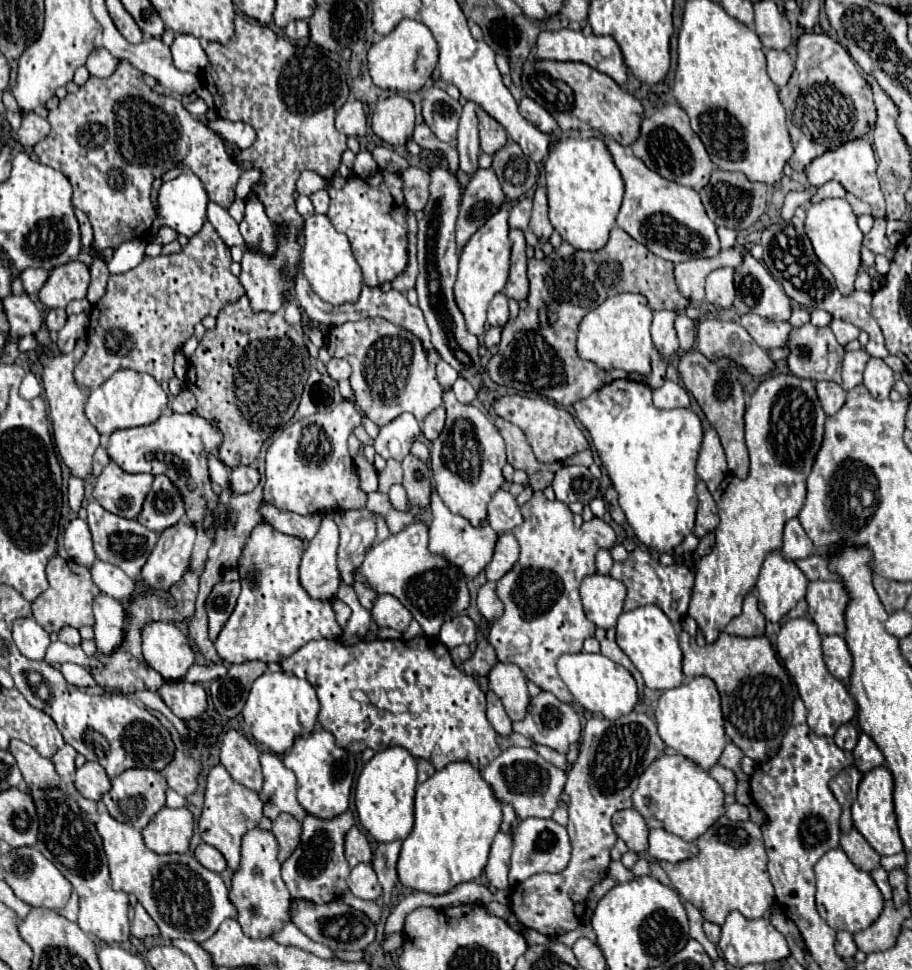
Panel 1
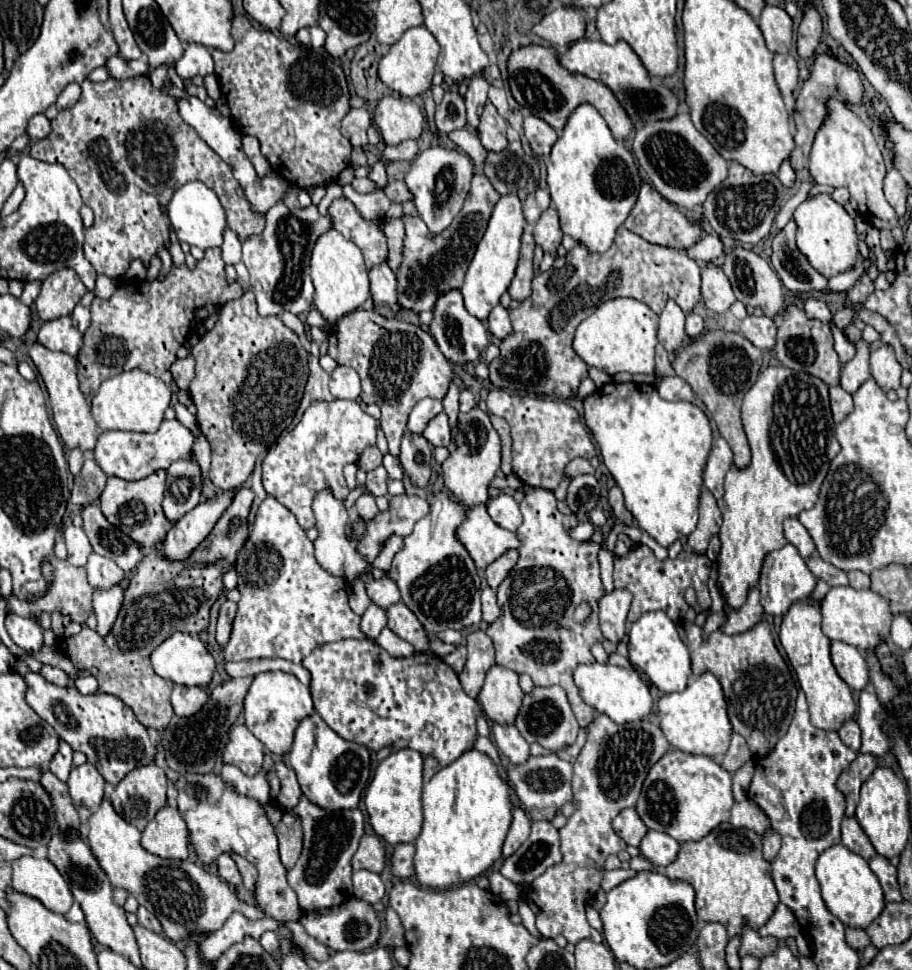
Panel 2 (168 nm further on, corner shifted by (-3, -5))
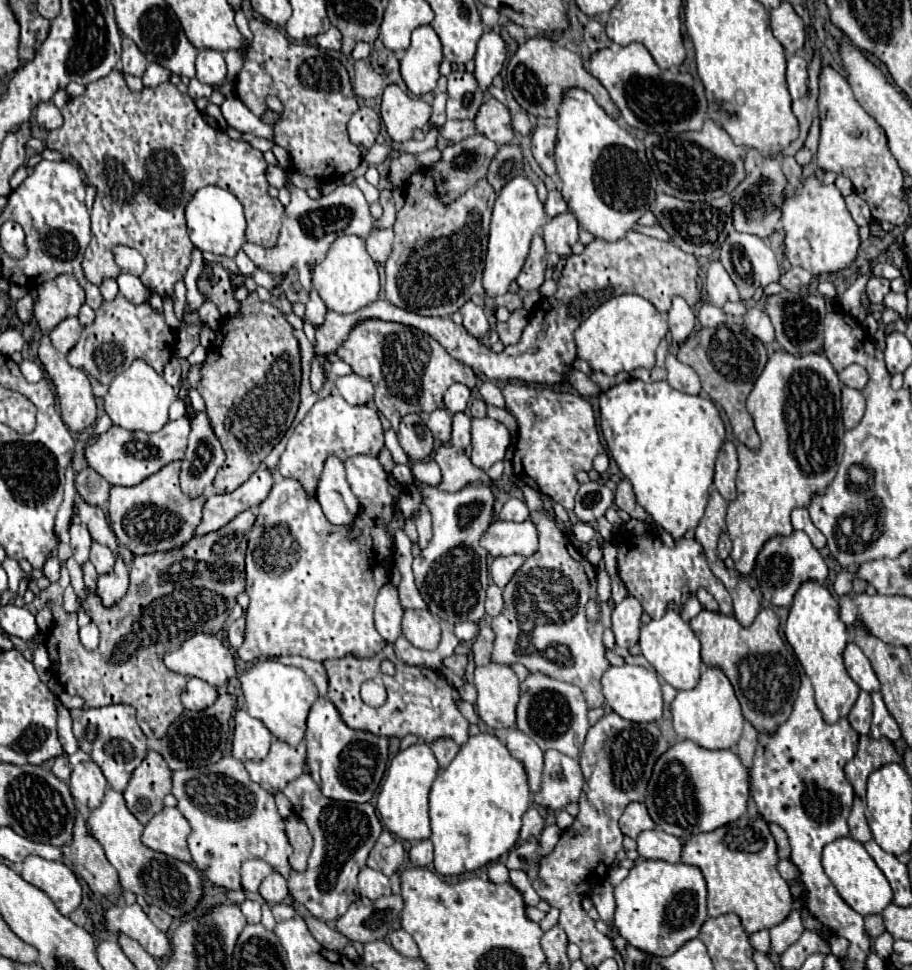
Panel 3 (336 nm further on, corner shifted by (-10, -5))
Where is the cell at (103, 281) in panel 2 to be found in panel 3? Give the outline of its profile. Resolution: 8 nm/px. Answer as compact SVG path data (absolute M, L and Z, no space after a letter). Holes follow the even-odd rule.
M106 279L100 283L100 293L106 301L112 301L116 295L118 295L118 285L114 279Z

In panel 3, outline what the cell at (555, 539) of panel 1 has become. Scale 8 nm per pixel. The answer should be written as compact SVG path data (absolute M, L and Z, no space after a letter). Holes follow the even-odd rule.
M540 495L540 499L544 509L530 513L530 519L538 531L540 547L524 561L524 565L504 587L504 609L492 619L492 629L496 633L492 661L502 665L522 663L530 673L542 673L552 679L578 685L588 709L598 709L604 705L600 677L610 667L606 649L602 645L602 633L610 627L614 601L610 599L600 605L600 623L592 625L586 621L586 601L598 597L596 569L558 527L552 499L548 495Z

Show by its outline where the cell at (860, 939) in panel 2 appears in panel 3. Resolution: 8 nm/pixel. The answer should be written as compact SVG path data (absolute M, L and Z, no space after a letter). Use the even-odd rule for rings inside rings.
M868 915L864 917L864 929L870 939L876 939L878 935L884 933L884 921L880 915Z

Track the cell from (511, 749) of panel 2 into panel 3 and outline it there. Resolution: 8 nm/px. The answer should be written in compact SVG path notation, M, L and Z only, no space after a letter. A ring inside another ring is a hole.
M508 729L506 747L510 749L510 755L524 765L530 791L536 793L540 789L540 773L544 763L542 749L538 749L538 745L530 741L530 737L526 737L526 733L522 733L520 729Z

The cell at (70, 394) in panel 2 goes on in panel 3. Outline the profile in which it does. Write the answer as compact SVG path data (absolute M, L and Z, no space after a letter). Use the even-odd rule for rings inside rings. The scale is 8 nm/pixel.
M44 335L40 339L40 347L38 347L38 357L46 369L46 373L50 375L54 387L56 387L56 395L60 399L60 411L62 411L62 421L66 423L66 427L74 433L82 433L84 429L92 427L96 421L96 403L94 403L94 395L90 389L90 381L86 377L86 373L82 369L72 367L66 361L66 355L60 353L56 347L52 347L48 335Z

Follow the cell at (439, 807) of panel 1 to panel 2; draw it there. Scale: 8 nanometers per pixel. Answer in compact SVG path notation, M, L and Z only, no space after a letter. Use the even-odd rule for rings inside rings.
M469 749L451 765L443 767L423 787L423 829L415 839L415 873L419 883L431 889L449 889L487 871L501 857L503 841L511 825L511 815L513 805L509 785L499 777L499 767L489 759L489 755Z

